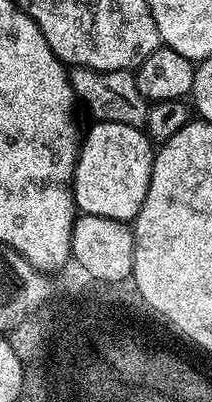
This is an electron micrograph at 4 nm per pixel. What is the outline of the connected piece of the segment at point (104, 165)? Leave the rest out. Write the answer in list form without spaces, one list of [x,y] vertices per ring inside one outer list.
[[[94,121],[91,129],[85,130],[80,141],[78,162],[74,168],[74,204],[79,214],[104,215],[108,219],[133,222],[144,203],[144,195],[148,195],[148,183],[152,175],[152,163],[156,152],[149,136],[142,129],[128,127],[124,123],[108,123]]]

